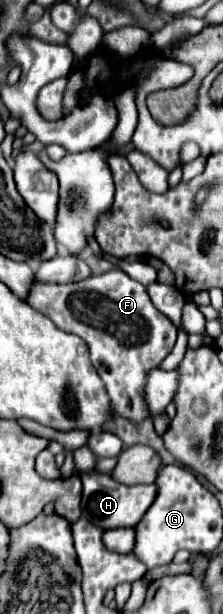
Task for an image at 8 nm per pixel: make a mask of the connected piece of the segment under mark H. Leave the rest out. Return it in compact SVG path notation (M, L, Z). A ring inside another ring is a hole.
M79 472L83 482L83 500L81 500L81 516L89 518L95 526L107 528L131 528L135 526L147 508L153 504L157 496L155 484L139 484L139 486L125 486L115 482L109 474L99 472Z

